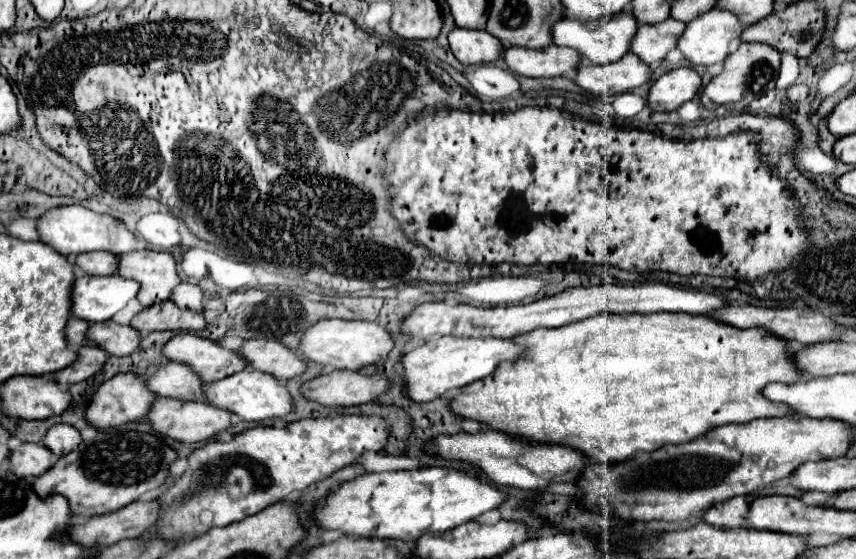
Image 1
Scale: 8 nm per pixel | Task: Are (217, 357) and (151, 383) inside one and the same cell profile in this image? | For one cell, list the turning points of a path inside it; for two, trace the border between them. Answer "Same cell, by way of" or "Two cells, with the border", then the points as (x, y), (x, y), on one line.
Two cells, with the border (165, 360), (177, 361), (178, 363), (187, 365), (195, 373), (195, 376), (197, 376), (197, 378), (200, 378), (203, 382), (205, 382)

